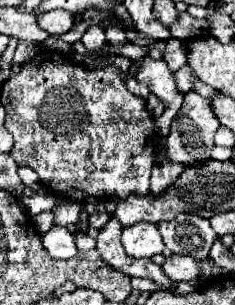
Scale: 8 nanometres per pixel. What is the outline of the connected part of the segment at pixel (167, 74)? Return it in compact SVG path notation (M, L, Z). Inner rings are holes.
M144 55L140 61L134 61L134 65L138 67L136 79L142 81L144 85L148 85L148 89L166 103L164 115L154 121L158 135L166 137L166 133L170 133L170 121L176 117L178 109L182 107L184 95L178 93L176 83L174 83L174 73L168 69L164 59L156 61L156 59L150 59L148 55Z

